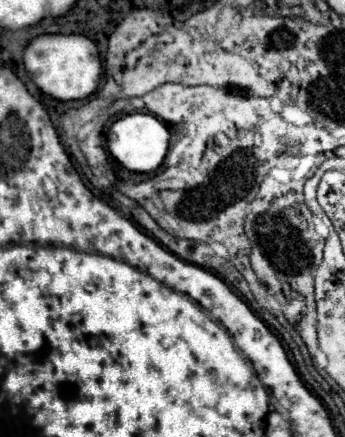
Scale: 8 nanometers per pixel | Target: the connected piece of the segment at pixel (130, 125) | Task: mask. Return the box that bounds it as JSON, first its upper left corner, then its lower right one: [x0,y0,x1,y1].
[106,112,170,172]

